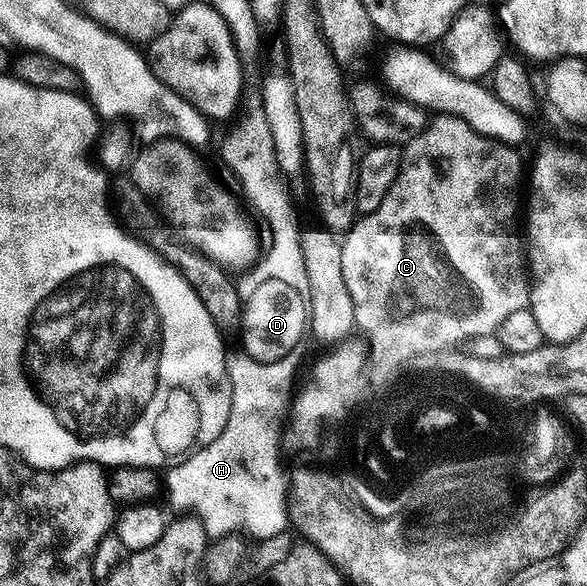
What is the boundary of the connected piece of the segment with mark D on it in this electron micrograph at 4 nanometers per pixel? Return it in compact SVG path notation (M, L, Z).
M270 279L258 282L250 296L245 297L240 319L243 353L259 363L276 363L297 348L308 326L308 304L298 290L281 282Z

